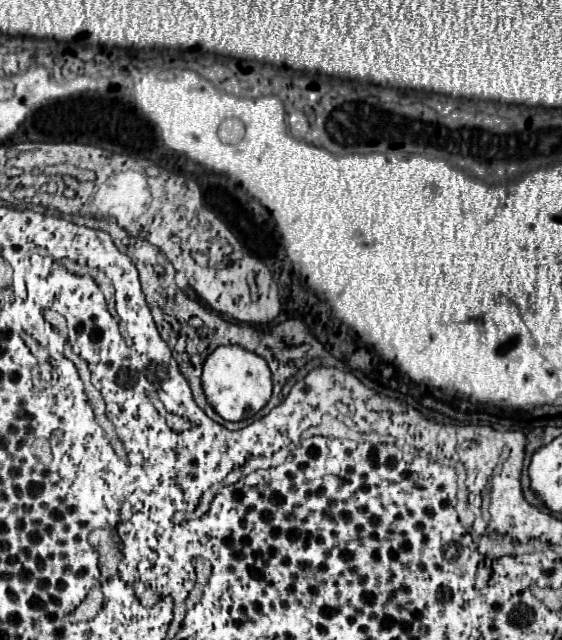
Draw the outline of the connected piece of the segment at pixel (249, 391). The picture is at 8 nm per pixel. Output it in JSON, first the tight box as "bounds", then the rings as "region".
{"bounds":[202,346,272,422],"region":[[[218,346],[204,362],[202,388],[208,404],[224,420],[240,422],[258,414],[272,396],[272,374],[264,358],[240,346]]]}

